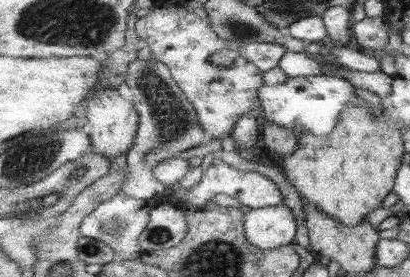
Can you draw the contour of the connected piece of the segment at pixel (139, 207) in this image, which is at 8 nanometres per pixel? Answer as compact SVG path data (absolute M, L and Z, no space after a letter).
M123 192L103 202L90 216L82 222L81 235L106 242L121 260L136 260L143 255L143 248L137 243L141 234L149 226L151 215L146 208L145 200L126 196Z

